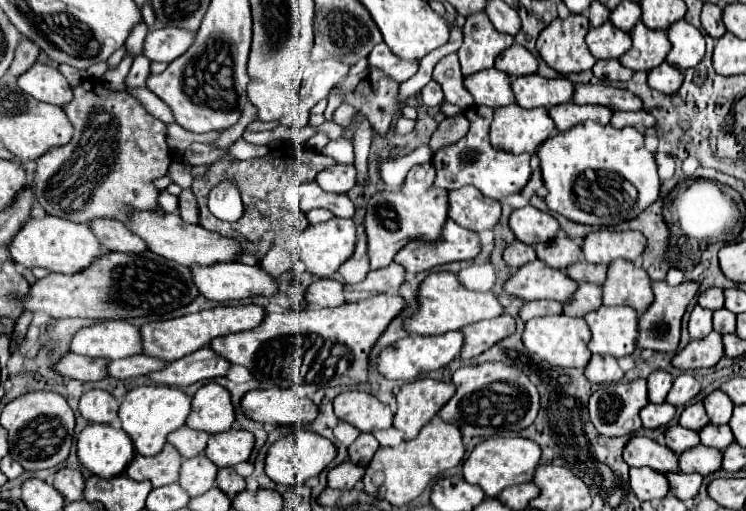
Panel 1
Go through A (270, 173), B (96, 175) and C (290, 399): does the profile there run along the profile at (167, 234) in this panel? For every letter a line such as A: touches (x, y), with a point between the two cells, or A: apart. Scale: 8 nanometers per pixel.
A: touches (224, 236)
B: touches (143, 210)
C: apart

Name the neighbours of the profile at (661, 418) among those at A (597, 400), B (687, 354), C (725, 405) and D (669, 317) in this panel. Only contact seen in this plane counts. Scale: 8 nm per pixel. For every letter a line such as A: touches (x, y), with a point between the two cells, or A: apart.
A: touches (639, 414)
B: apart
C: apart
D: apart

